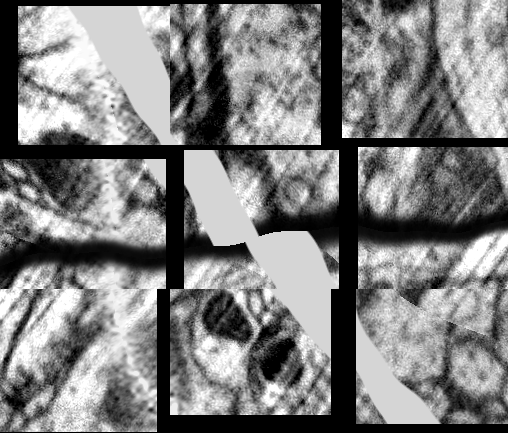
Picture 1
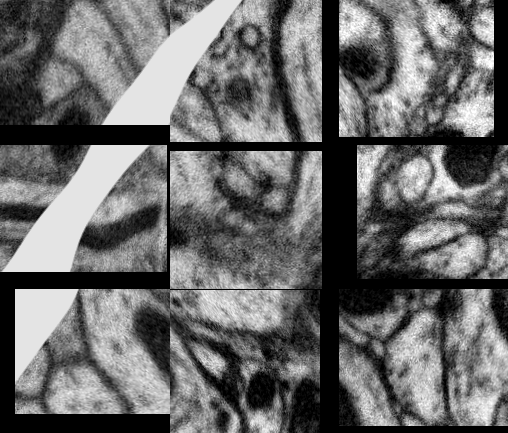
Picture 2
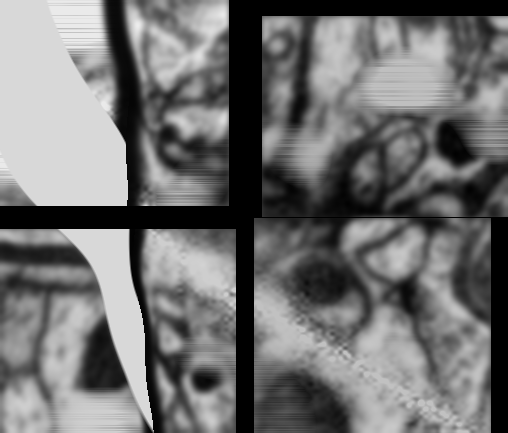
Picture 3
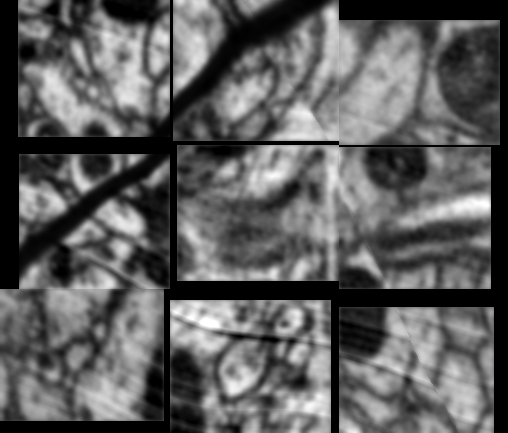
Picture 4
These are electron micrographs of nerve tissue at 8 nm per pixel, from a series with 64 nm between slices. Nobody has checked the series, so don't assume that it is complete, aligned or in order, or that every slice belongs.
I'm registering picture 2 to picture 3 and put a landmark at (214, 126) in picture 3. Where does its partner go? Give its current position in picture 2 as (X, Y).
(276, 160)

